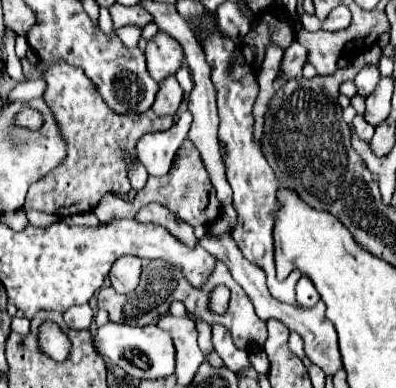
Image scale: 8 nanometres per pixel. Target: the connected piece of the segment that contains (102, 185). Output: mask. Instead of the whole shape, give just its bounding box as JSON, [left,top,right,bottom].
[24,63,174,217]

